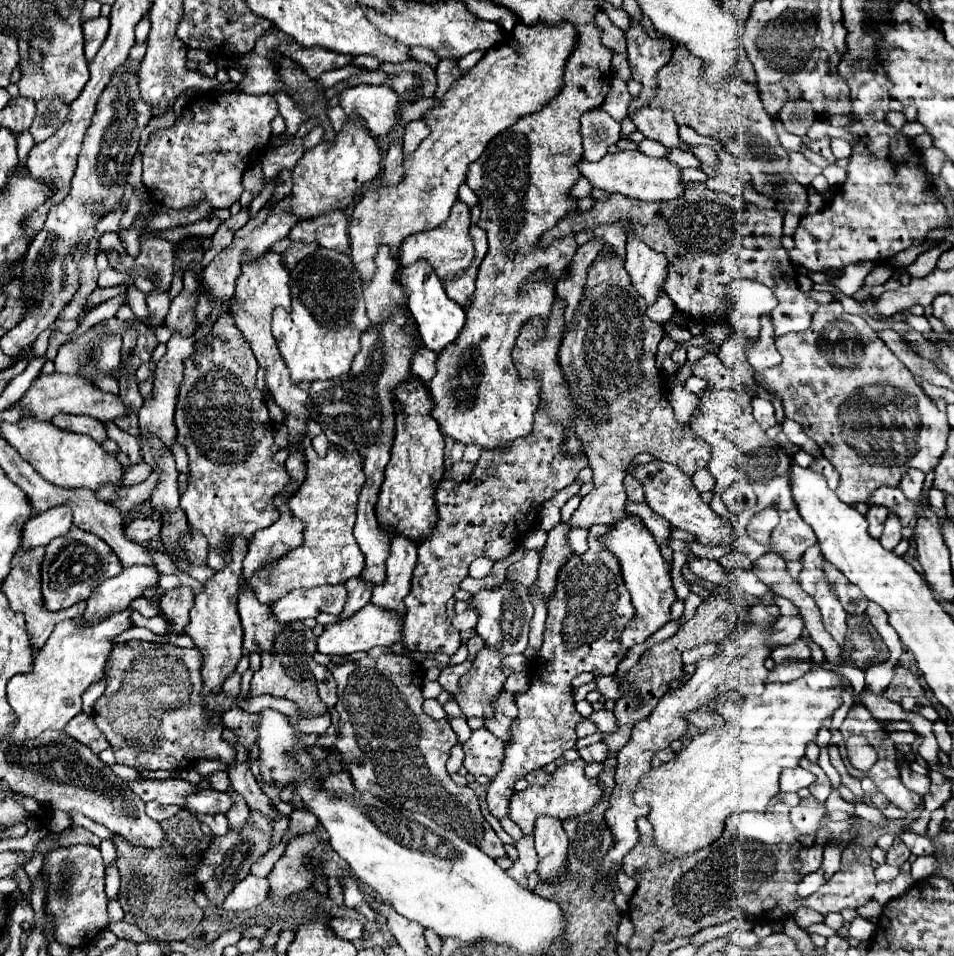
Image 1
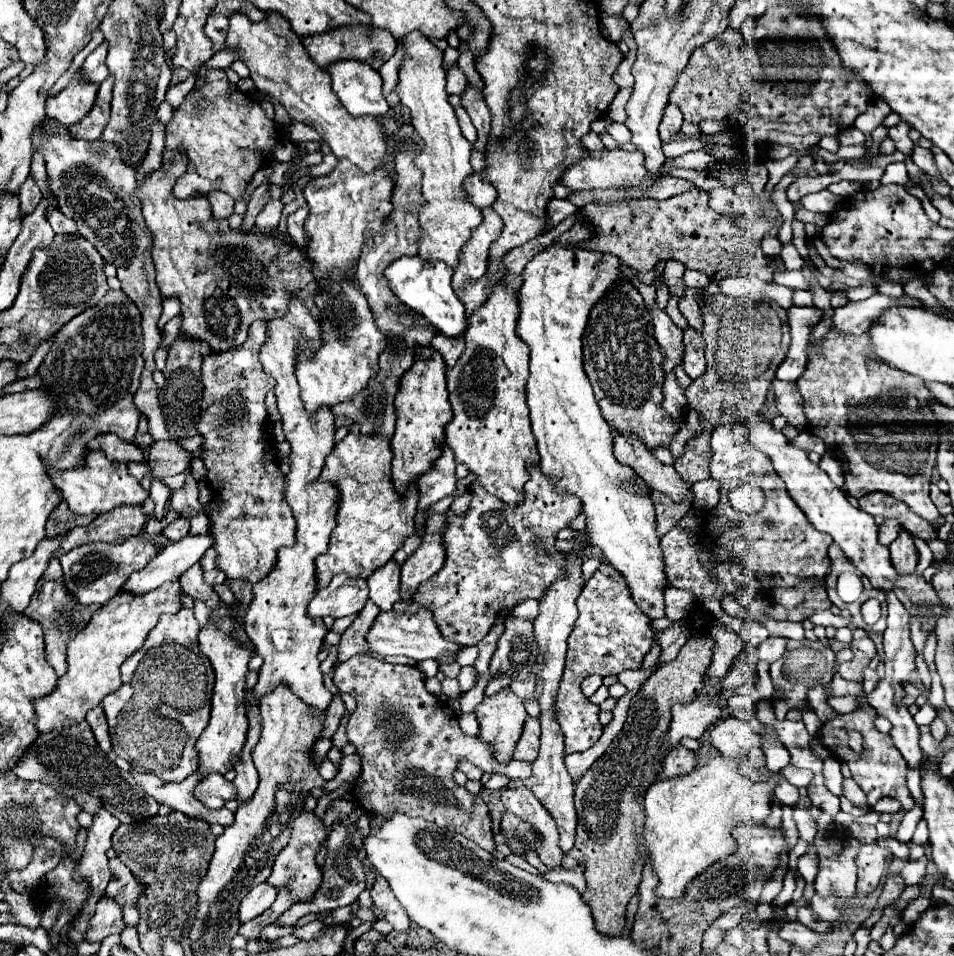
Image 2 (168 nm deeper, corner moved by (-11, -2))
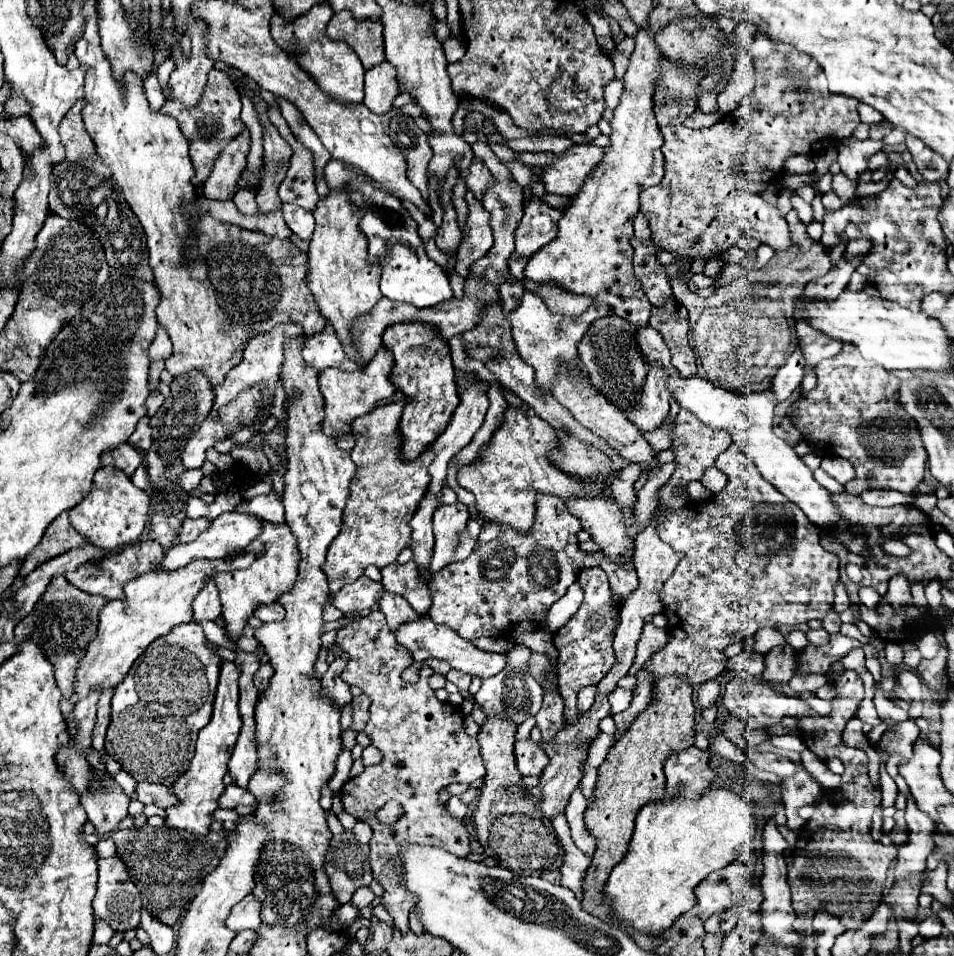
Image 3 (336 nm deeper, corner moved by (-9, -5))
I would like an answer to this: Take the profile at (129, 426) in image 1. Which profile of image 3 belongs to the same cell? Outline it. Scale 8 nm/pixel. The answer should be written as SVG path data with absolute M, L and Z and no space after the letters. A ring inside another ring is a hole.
M143 417L137 423L137 429L133 431L133 435L129 437L129 443L139 449L139 451L149 451L151 447L151 427L149 427L149 417Z

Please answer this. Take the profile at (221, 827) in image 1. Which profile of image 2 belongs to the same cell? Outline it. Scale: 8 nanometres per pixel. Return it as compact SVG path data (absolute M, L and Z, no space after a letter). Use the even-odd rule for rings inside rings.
M133 772L135 782L149 794L153 796L159 804L169 806L171 810L179 810L187 816L193 818L201 818L209 824L217 822L221 826L231 826L233 824L233 814L227 808L219 808L215 812L211 812L209 808L205 808L195 796L193 796L193 788L199 784L199 776L191 774L185 782L179 784L167 784L147 772Z

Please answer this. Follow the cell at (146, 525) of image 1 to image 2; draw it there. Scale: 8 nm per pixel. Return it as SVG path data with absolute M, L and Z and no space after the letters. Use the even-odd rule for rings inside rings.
M179 518L163 528L163 536L167 536L169 540L181 540L187 534L189 534L189 520L187 518Z

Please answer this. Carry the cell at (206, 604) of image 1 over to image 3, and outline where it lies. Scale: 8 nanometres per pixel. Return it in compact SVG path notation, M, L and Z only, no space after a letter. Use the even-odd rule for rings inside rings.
M233 661L221 663L219 687L217 687L215 703L213 703L211 721L199 731L195 755L191 759L189 771L173 783L173 793L181 799L179 805L167 809L167 825L173 829L185 829L195 835L205 835L209 831L209 825L211 825L209 813L217 809L217 799L223 793L223 777L227 775L227 761L231 759L231 753L233 753L233 747L237 743L239 729L241 729L241 717L237 709L239 675L241 675L241 669Z

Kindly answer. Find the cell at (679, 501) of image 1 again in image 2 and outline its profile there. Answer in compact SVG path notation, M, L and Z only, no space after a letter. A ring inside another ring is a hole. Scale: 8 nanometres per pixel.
M613 432L613 446L615 458L621 464L631 466L643 484L647 484L647 488L659 490L675 502L693 500L691 488L681 480L675 468L659 462L635 434Z

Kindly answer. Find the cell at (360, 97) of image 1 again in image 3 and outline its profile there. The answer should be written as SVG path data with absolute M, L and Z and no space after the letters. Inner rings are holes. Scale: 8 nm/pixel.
M321 3L321 5L313 7L309 13L297 17L295 21L285 21L279 13L275 13L275 17L271 21L271 35L285 53L289 53L297 59L301 69L305 69L305 71L309 71L309 75L313 75L315 83L321 85L321 89L331 99L335 99L337 103L343 103L343 105L357 105L357 103L363 103L365 69L363 69L361 61L357 59L357 55L347 47L347 43L331 41L325 37L325 25L329 23L331 15L333 15L333 9L329 7L329 3ZM293 39L297 43L297 49L291 49Z

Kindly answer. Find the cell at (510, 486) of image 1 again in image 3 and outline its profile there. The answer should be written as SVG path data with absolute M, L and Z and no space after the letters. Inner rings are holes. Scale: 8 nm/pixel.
M537 491L535 505L535 523L529 533L513 531L505 523L489 523L479 515L481 533L473 553L461 563L451 563L429 581L433 597L431 621L451 627L467 641L479 637L511 639L517 633L537 629L545 621L545 611L565 595L581 569L601 567L609 577L613 601L619 605L639 585L631 565L615 565L601 551L579 551L577 533L581 531L581 521L567 513L559 497Z

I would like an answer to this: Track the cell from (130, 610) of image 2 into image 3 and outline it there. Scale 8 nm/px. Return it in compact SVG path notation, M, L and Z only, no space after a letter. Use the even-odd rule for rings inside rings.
M237 555L233 563L225 559L215 561L191 561L189 565L163 573L163 571L147 571L125 585L125 601L107 601L107 605L99 611L99 627L97 637L85 649L85 655L79 661L79 669L75 675L75 693L71 695L71 703L77 703L89 691L103 693L105 689L117 687L127 671L131 669L133 661L147 649L151 641L161 635L167 635L171 627L191 621L193 609L191 603L205 585L207 577L213 577L219 571L233 571L233 569L247 569L255 561L253 555Z

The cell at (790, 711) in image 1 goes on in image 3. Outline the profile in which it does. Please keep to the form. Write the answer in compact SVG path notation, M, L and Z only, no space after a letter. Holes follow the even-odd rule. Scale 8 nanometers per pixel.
M709 785L699 799L671 797L657 803L647 803L635 819L635 833L627 855L617 867L613 867L605 885L605 897L609 899L617 921L631 925L645 935L669 929L679 915L687 913L695 905L695 885L701 883L711 871L733 863L737 857L737 845L747 843L755 835L755 827L757 819L751 805L727 787Z

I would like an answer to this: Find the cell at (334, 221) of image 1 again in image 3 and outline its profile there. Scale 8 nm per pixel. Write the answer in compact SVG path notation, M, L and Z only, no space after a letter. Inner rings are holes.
M285 203L283 205L283 217L287 227L299 237L299 239L309 240L315 229L315 219L311 211L299 207L299 205L291 205Z

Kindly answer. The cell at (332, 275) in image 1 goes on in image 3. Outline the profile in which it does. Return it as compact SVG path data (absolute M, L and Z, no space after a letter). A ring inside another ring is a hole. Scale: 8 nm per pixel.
M381 347L375 353L375 357L359 371L341 371L341 369L329 367L323 373L319 373L319 389L321 389L321 395L325 399L325 419L321 423L321 429L325 431L325 435L337 437L343 431L351 433L349 423L355 417L367 415L381 399L395 395L393 383L389 381L391 367L393 367L393 353L385 347Z

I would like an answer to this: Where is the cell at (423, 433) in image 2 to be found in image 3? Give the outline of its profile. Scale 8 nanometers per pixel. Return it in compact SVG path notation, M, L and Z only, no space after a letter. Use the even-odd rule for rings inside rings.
M427 323L391 325L383 333L383 345L389 347L395 357L391 383L405 395L405 407L399 419L399 431L403 439L401 459L413 461L437 439L437 435L441 435L441 431L445 431L459 403L449 345L437 335L437 329Z

